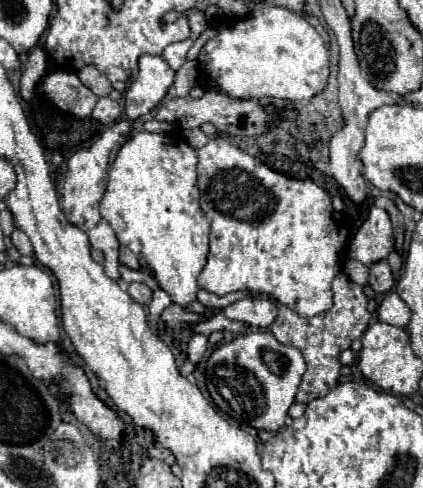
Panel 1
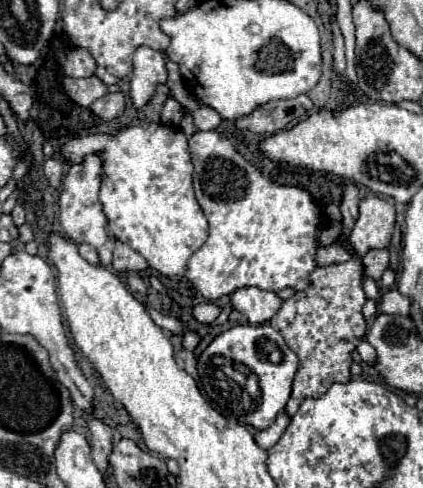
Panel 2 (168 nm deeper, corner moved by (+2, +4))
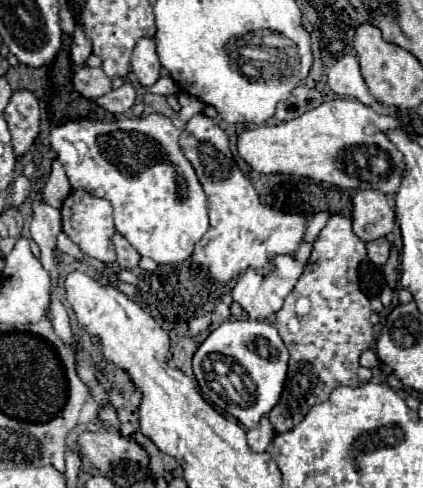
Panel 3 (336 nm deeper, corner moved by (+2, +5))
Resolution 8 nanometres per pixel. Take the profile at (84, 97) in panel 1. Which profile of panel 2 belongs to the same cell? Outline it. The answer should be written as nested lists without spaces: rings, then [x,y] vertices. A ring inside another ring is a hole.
[[[64,75],[62,87],[64,87],[66,95],[82,107],[90,107],[96,99],[106,95],[106,85],[96,75],[90,79],[74,79],[74,77]]]

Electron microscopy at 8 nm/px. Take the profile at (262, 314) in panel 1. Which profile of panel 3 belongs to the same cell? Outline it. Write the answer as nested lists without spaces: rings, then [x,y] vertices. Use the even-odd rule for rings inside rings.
[[[302,242],[302,246],[294,254],[274,256],[272,262],[276,262],[276,268],[270,274],[258,274],[258,270],[246,270],[238,278],[238,282],[236,282],[234,290],[232,290],[232,298],[248,312],[250,318],[268,318],[268,316],[276,314],[282,308],[284,298],[290,294],[290,290],[298,282],[298,278],[300,278],[300,274],[304,270],[304,264],[310,258],[310,252],[312,252],[312,244]]]

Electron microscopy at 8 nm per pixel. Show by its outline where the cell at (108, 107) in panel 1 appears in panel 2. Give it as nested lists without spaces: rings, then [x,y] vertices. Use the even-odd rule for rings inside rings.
[[[108,93],[100,99],[96,99],[92,105],[90,105],[92,113],[98,115],[100,119],[104,121],[112,121],[116,117],[120,117],[126,109],[126,99],[122,93]]]

